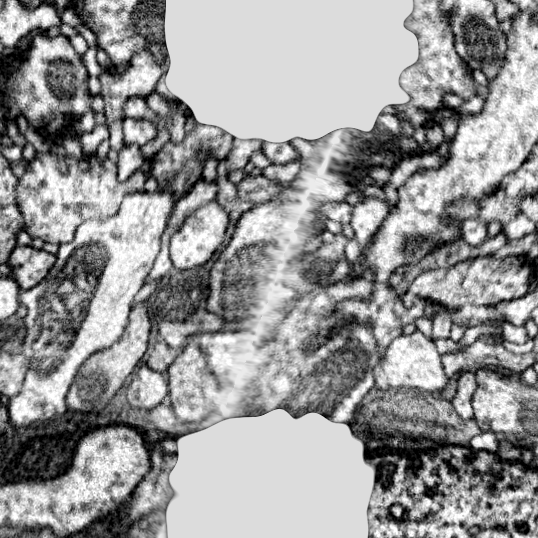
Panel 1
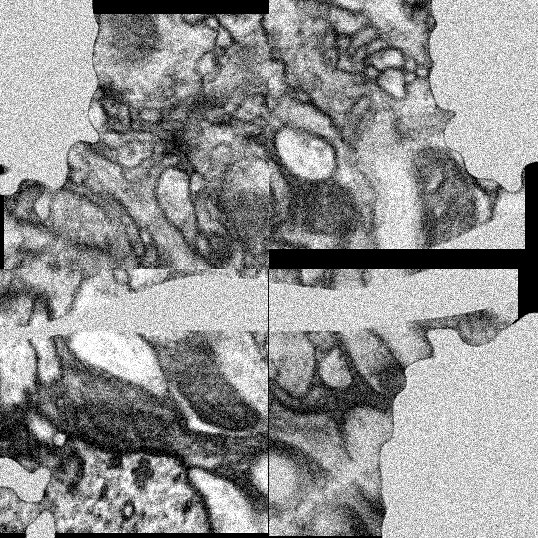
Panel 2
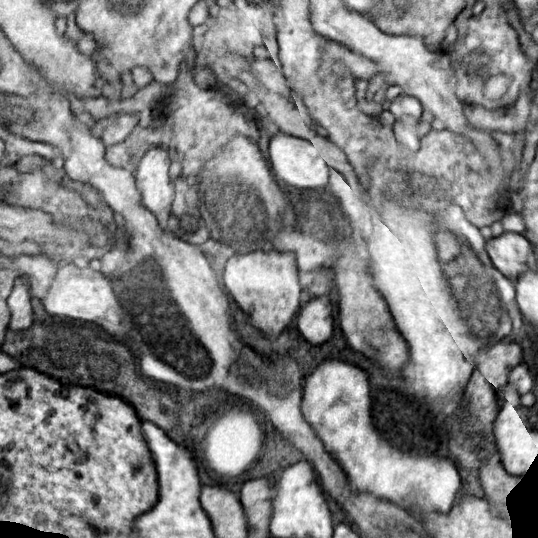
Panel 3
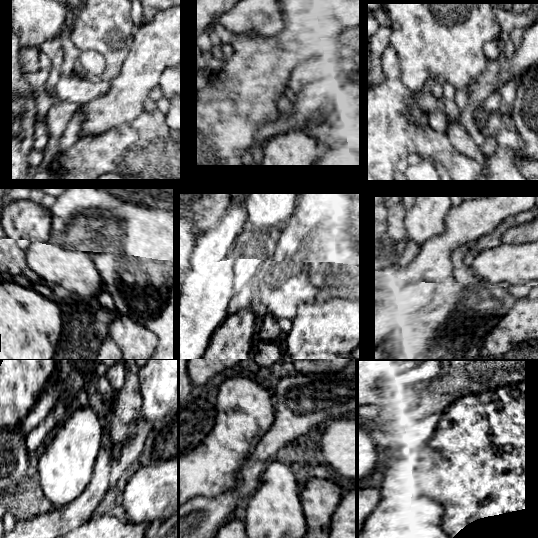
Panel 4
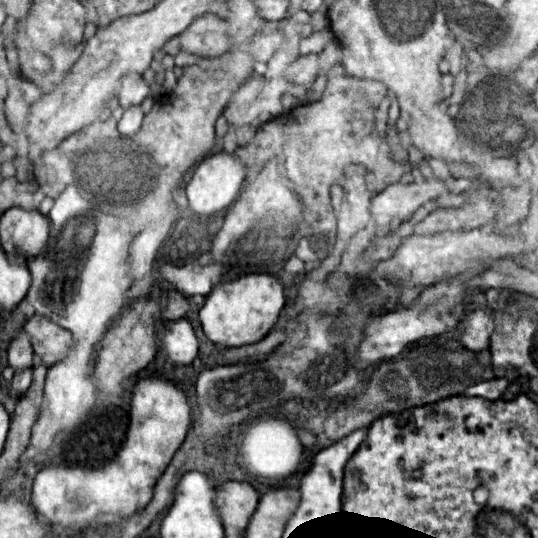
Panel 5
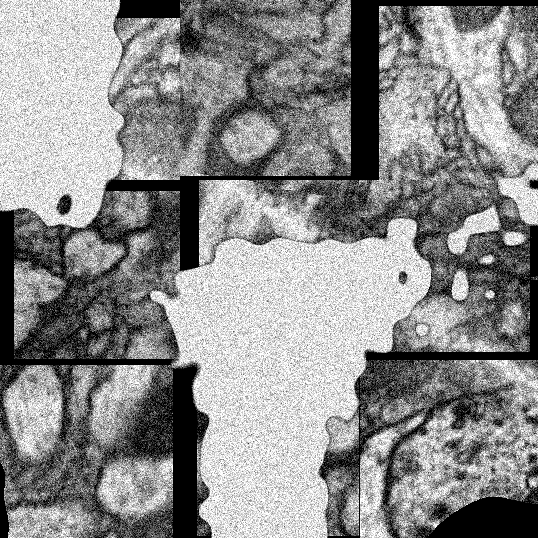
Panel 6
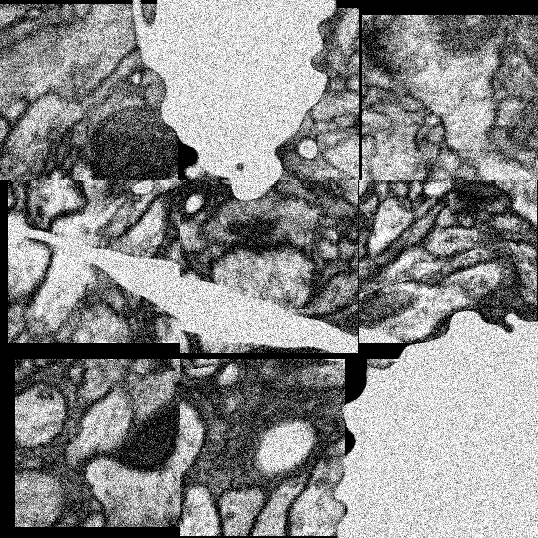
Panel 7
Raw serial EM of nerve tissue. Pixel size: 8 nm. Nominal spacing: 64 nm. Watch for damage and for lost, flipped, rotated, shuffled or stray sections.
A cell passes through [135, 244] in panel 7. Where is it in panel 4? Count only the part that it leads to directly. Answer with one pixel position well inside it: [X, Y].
[221, 239]

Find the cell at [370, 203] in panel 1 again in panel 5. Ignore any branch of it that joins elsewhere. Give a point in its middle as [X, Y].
[355, 215]

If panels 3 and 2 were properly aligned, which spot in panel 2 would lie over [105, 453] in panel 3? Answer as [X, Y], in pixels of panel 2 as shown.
[158, 507]

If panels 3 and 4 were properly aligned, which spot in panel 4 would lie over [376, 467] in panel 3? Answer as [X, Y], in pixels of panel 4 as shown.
[206, 463]

